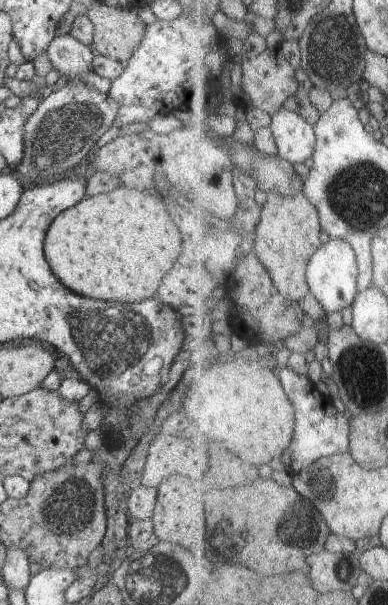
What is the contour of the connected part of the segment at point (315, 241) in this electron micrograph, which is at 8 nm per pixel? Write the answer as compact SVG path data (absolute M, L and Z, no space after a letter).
M268 193L262 206L262 220L255 232L255 256L271 270L275 283L285 297L297 301L306 298L310 290L308 264L321 249L323 222L319 208L306 194L297 197Z

